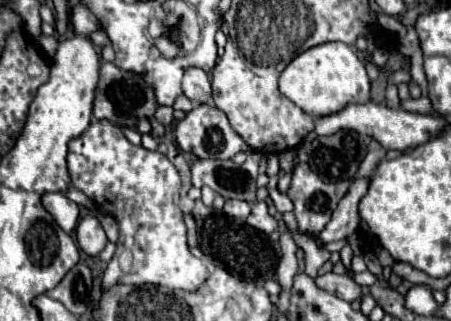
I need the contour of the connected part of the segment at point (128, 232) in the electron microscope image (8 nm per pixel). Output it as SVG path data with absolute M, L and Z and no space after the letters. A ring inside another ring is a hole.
M93 120L91 126L79 138L73 138L69 142L67 164L69 164L69 174L71 174L73 186L77 190L85 192L91 200L95 200L95 204L99 206L101 212L115 216L115 220L119 222L117 256L113 256L113 260L109 262L109 266L105 270L103 290L109 290L115 284L135 284L135 286L159 284L159 286L173 288L173 290L179 288L179 290L187 290L187 292L197 292L201 288L201 284L205 284L205 280L209 278L209 270L199 258L195 258L189 252L183 212L179 210L181 180L179 180L179 172L167 160L167 156L163 156L161 152L145 150L143 146L133 146L125 138L121 128L113 128L113 124L109 124L107 120ZM125 250L131 250L131 254L133 254L133 266L131 266L129 274L121 272L121 268L119 268L119 256Z

